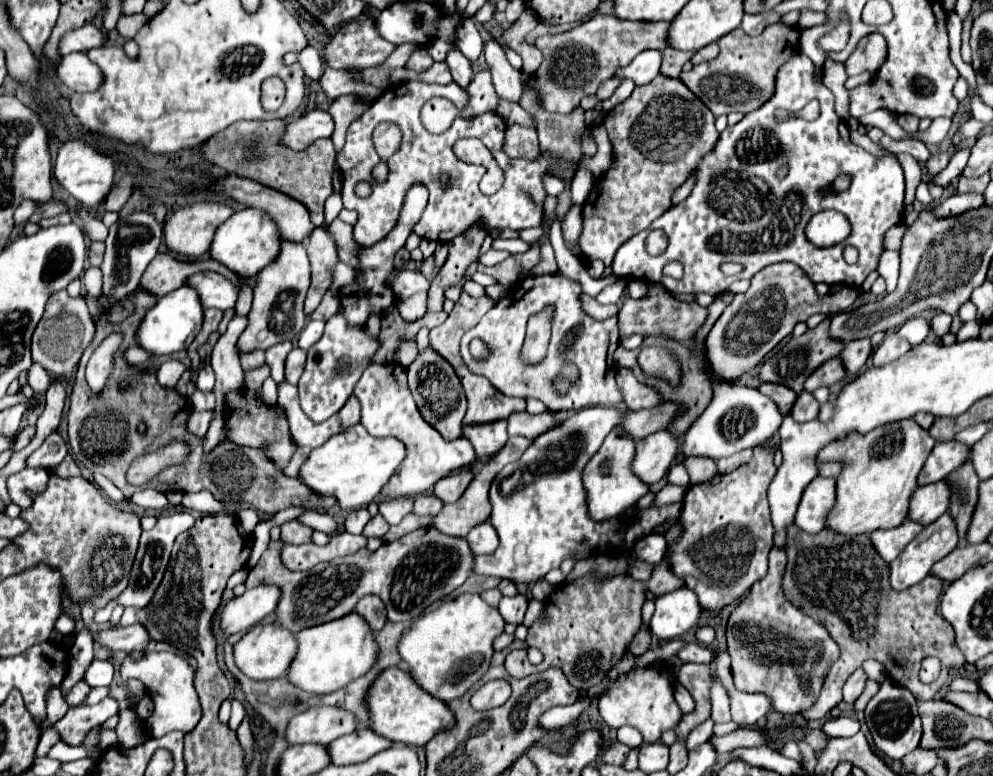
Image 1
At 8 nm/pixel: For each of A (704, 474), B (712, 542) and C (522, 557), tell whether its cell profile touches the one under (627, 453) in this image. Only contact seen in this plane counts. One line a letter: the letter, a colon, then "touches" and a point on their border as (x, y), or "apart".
A: apart
B: apart
C: touches (585, 496)

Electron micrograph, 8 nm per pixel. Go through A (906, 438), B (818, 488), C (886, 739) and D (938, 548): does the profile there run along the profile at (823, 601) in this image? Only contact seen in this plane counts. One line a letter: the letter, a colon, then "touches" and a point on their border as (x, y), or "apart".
A: touches (845, 534)
B: touches (805, 531)
C: touches (903, 686)
D: touches (906, 588)

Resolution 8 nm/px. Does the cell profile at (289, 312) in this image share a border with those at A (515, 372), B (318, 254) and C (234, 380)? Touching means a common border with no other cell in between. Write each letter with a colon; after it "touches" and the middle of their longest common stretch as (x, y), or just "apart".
A: apart
B: touches (310, 281)
C: touches (240, 334)

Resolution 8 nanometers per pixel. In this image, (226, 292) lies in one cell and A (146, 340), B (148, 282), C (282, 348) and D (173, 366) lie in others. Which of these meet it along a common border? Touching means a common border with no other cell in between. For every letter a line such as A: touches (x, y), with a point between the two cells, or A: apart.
A: touches (196, 293)
B: touches (214, 271)
C: apart
D: apart

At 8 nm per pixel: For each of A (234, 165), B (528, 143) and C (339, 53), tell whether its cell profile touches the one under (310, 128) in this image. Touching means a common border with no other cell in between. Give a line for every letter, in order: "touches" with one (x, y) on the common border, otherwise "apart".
A: touches (292, 148)
B: apart
C: apart

